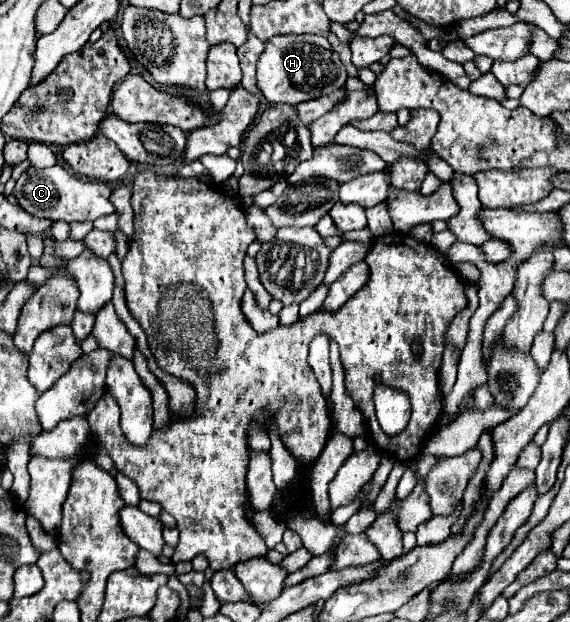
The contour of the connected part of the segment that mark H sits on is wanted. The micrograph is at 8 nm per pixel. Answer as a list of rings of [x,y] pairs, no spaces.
[[[315,34],[307,36],[273,36],[257,64],[257,88],[271,104],[299,104],[317,96],[331,94],[345,86],[347,70],[339,54],[327,40]]]

